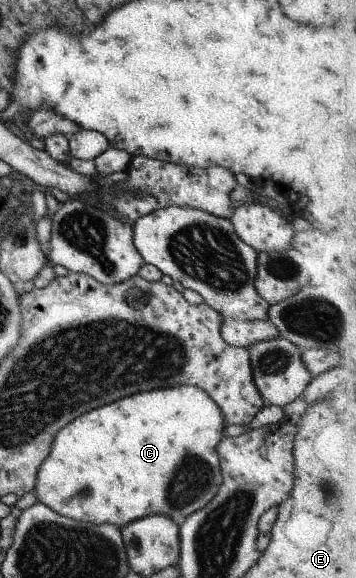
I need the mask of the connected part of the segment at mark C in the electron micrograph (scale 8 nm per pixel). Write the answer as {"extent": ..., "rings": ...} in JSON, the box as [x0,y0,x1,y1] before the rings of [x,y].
{"extent":[33,386,223,530],"rings":[[[173,386],[173,388],[161,388],[161,390],[151,390],[151,392],[139,392],[127,398],[121,398],[117,402],[105,404],[97,410],[91,410],[73,422],[69,422],[65,428],[61,428],[51,444],[51,449],[43,463],[37,468],[35,474],[35,484],[33,484],[33,494],[36,496],[37,503],[41,503],[55,513],[79,522],[91,522],[95,526],[99,524],[111,524],[119,530],[127,524],[144,518],[148,515],[161,515],[171,518],[174,522],[181,522],[181,518],[190,516],[193,512],[200,510],[209,503],[215,496],[219,484],[221,484],[221,474],[219,474],[219,462],[215,454],[215,448],[219,440],[223,437],[223,414],[219,412],[217,404],[197,386]]]}

